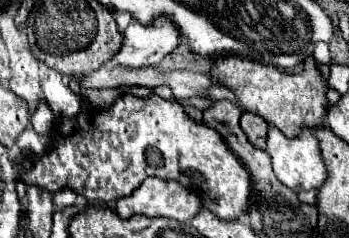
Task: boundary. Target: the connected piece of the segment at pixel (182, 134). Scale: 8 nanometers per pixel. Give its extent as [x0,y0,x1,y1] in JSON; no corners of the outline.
[25,94,253,222]

